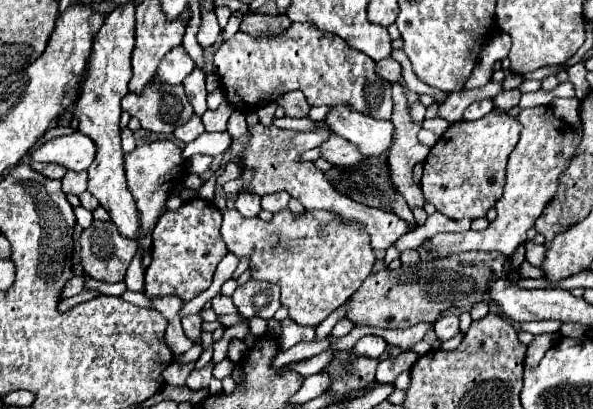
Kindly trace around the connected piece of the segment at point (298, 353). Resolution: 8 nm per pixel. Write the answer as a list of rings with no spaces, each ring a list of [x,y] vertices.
[[[322,339],[322,341],[312,341],[312,343],[298,343],[294,347],[290,347],[288,351],[280,351],[274,359],[274,365],[276,367],[282,367],[282,365],[288,365],[288,363],[294,363],[294,361],[302,361],[302,359],[308,359],[308,357],[314,357],[322,351],[326,351],[330,345],[328,339]]]

